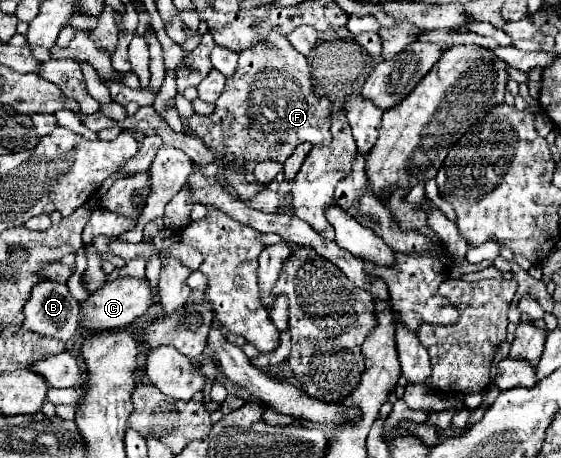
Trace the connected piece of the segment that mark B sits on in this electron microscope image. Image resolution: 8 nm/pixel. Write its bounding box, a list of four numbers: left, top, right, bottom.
[23,279,80,343]

